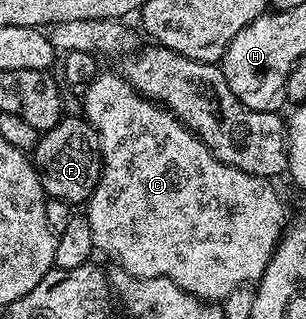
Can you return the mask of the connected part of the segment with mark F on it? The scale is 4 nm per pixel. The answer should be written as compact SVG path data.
M64 116L54 128L40 137L33 151L33 161L43 193L48 198L56 198L68 204L86 203L99 179L99 137L86 118Z

